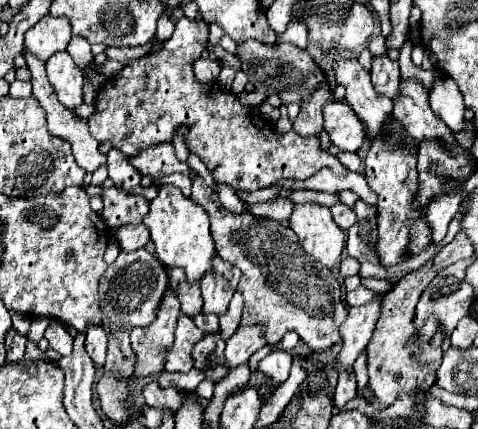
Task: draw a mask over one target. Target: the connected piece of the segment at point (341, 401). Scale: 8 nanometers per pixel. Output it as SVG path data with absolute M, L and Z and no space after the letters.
M351 368L343 370L339 374L339 384L335 388L335 394L333 394L333 400L335 400L335 406L341 410L351 398L355 398L357 394L357 380L355 380L355 372Z

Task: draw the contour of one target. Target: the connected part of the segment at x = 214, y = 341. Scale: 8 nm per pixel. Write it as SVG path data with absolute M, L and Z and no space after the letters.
M205 334L199 344L193 346L193 362L195 368L203 370L207 376L217 382L221 376L225 376L225 340L221 340L219 334Z

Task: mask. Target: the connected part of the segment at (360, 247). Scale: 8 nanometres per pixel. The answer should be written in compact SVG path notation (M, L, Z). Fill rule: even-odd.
M361 198L355 202L353 212L357 214L357 224L347 230L347 254L357 258L361 262L359 276L375 276L375 278L387 278L391 274L391 268L385 268L377 254L377 212L373 206L365 204Z

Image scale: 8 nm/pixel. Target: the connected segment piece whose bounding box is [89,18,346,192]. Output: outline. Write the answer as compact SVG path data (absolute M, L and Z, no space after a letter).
M189 18L175 20L175 24L177 28L173 36L165 40L163 50L159 50L157 54L147 54L143 58L131 60L123 68L123 72L109 78L99 88L97 100L95 100L95 112L89 116L89 128L93 132L93 138L97 138L99 142L109 140L115 148L121 148L121 152L125 152L127 156L135 156L141 148L161 144L165 140L173 140L175 128L179 124L185 124L189 128L189 134L187 134L189 150L195 152L205 162L213 178L217 182L231 184L235 190L247 190L247 192L267 188L283 178L307 180L323 167L329 168L338 176L345 174L346 169L337 157L321 150L321 142L317 136L299 136L295 130L287 134L279 134L277 128L259 114L259 110L241 106L239 96L233 94L231 90L217 88L219 86L217 82L211 82L211 84L197 82L193 74L193 62L201 58L201 54L207 50L209 28L203 22L193 22Z

